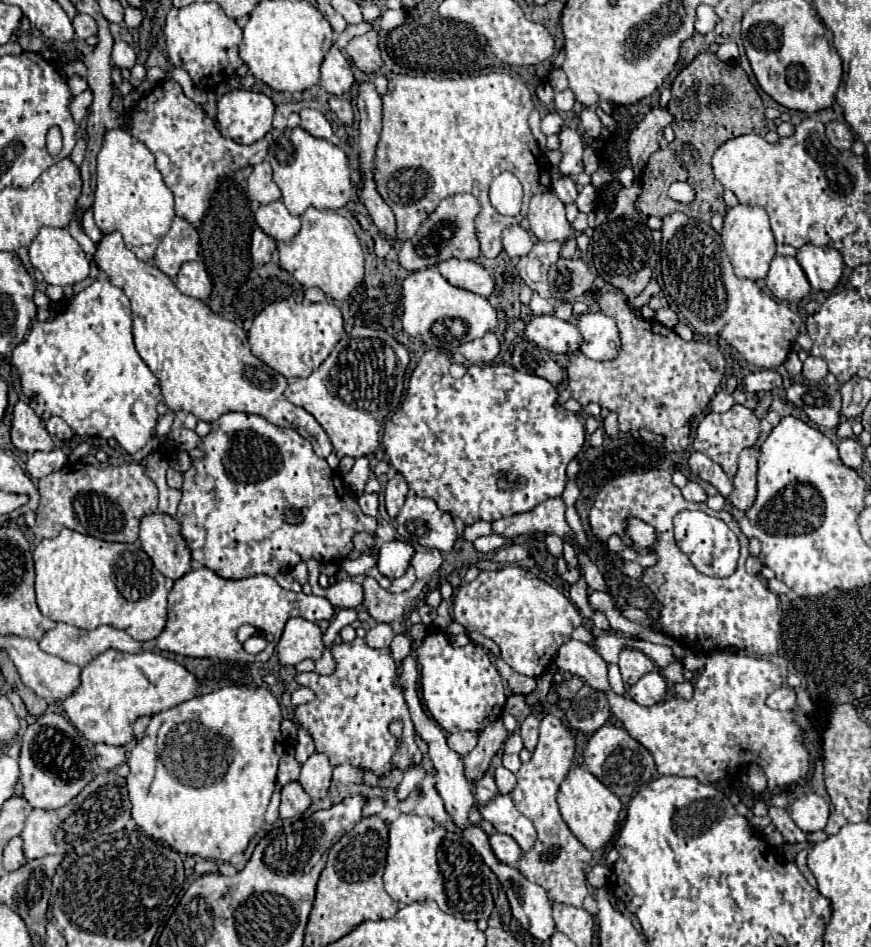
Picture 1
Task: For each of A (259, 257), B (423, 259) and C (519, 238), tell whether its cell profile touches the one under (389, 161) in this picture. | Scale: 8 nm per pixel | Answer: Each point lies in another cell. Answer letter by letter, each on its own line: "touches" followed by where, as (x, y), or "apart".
A: apart
B: touches (439, 204)
C: touches (502, 233)

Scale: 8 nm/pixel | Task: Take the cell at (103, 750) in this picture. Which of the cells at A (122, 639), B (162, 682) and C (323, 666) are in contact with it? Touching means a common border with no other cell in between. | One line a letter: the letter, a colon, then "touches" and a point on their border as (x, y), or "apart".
A: apart
B: touches (110, 744)
C: apart

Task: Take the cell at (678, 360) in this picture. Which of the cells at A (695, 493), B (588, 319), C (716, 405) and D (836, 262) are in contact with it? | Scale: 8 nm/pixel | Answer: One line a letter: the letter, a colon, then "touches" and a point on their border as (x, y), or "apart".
A: apart
B: touches (619, 335)
C: touches (713, 396)
D: apart

